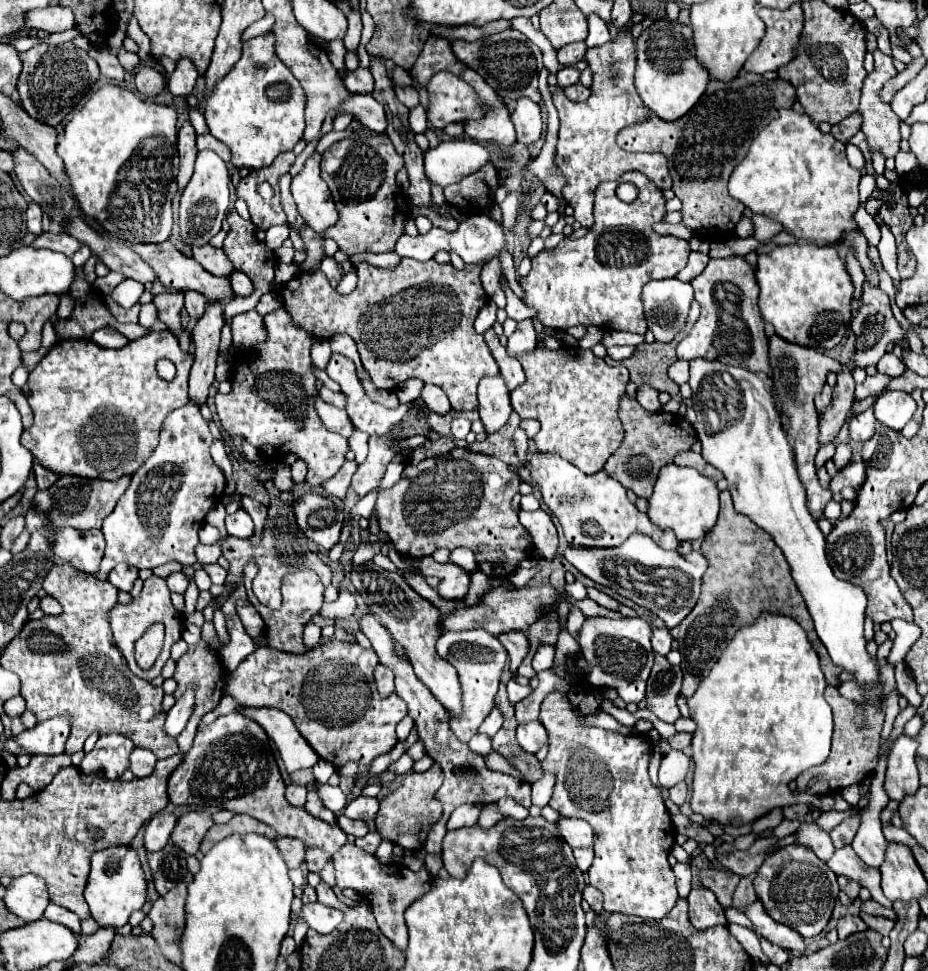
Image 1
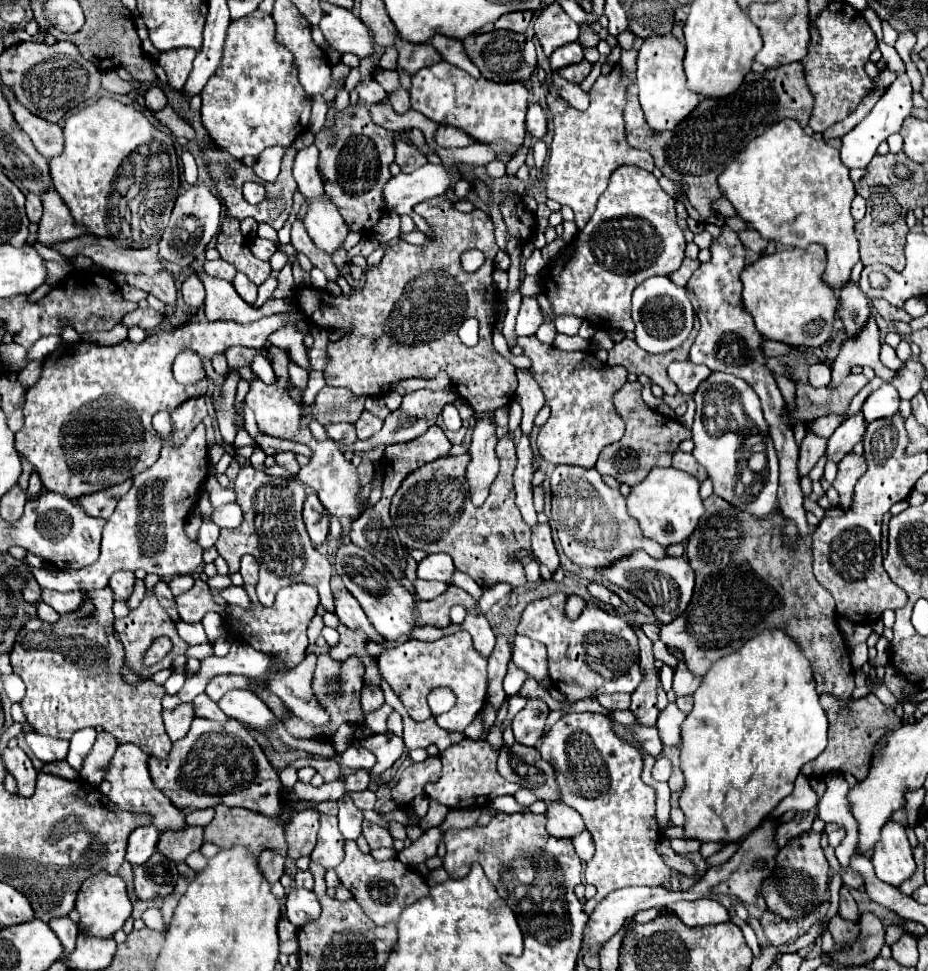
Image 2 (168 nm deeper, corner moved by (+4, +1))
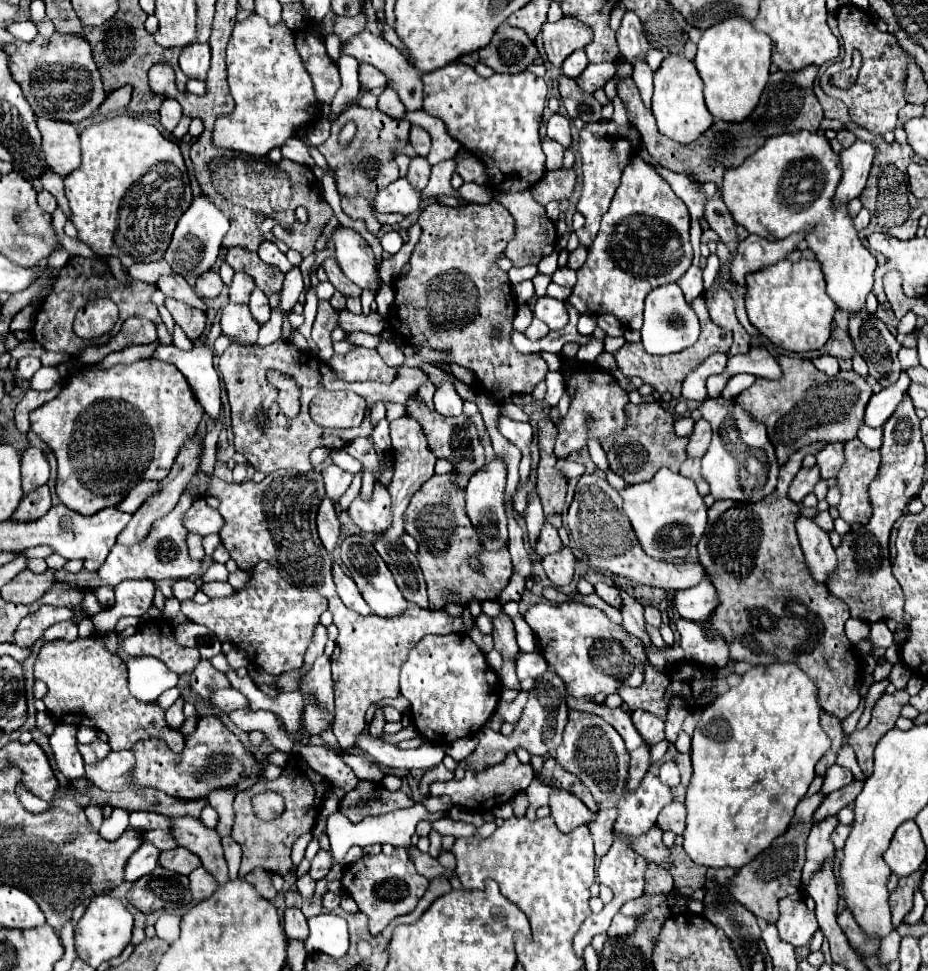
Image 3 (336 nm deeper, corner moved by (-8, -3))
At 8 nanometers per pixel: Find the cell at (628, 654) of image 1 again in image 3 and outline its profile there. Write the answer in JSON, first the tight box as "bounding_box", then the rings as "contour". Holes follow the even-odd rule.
{"bounding_box":[525,603,647,699],"contour":[[[537,603],[525,613],[533,629],[539,653],[563,677],[567,693],[575,699],[597,693],[615,693],[617,687],[639,687],[643,681],[643,663],[647,659],[641,639],[629,635],[625,627],[613,625],[603,611],[583,603]]]}

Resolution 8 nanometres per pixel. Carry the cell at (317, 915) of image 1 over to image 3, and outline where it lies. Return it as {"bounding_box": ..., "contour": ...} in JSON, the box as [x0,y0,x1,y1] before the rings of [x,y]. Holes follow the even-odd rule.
{"bounding_box":[297,873,315,899],"contour":[[[305,873],[305,875],[297,877],[297,889],[299,889],[299,893],[301,893],[301,897],[303,897],[303,899],[311,897],[311,893],[313,893],[313,889],[315,889],[315,881],[311,879],[311,875],[309,875],[309,873]]]}

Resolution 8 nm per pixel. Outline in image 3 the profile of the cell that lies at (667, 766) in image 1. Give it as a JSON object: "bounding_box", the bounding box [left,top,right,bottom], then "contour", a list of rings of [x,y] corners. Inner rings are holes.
{"bounding_box":[659,761,679,787],"contour":[[[665,761],[665,763],[661,765],[659,779],[661,779],[665,785],[669,785],[669,787],[679,785],[679,769],[677,769],[677,765],[675,765],[673,761]]]}

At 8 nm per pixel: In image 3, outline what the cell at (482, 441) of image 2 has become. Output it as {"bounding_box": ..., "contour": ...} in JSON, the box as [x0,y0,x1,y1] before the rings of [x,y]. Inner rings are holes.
{"bounding_box":[465,459,509,551],"contour":[[[495,459],[493,463],[485,465],[479,473],[475,473],[465,489],[465,509],[467,517],[471,519],[471,525],[475,527],[479,541],[485,549],[489,551],[499,551],[509,545],[507,537],[507,511],[505,511],[505,501],[503,501],[503,491],[505,491],[505,479],[507,479],[507,465],[503,459]]]}

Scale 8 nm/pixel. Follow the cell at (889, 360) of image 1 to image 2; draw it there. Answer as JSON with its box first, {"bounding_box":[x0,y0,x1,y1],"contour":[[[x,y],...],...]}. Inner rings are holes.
{"bounding_box":[881,343,905,371],"contour":[[[883,343],[883,345],[881,345],[881,363],[883,363],[885,367],[893,369],[893,371],[897,371],[897,369],[901,369],[901,367],[905,365],[905,363],[897,357],[895,349],[891,349],[887,343]]]}

